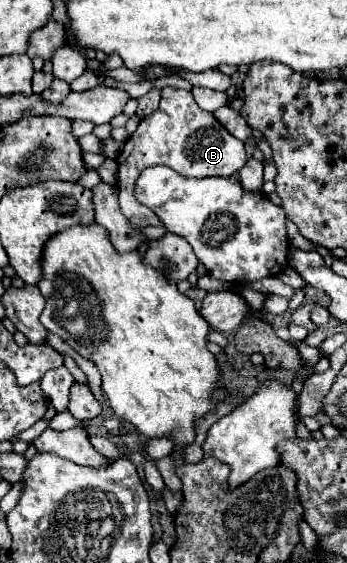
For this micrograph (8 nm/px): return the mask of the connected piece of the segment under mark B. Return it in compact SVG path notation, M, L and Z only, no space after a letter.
M163 88L159 108L143 118L133 132L133 136L125 142L123 152L117 158L119 164L119 208L127 220L135 226L163 226L157 216L151 216L149 208L139 204L133 196L137 176L157 164L165 164L187 178L207 178L207 176L233 176L247 162L245 146L241 140L233 138L211 112L199 110L189 90Z

